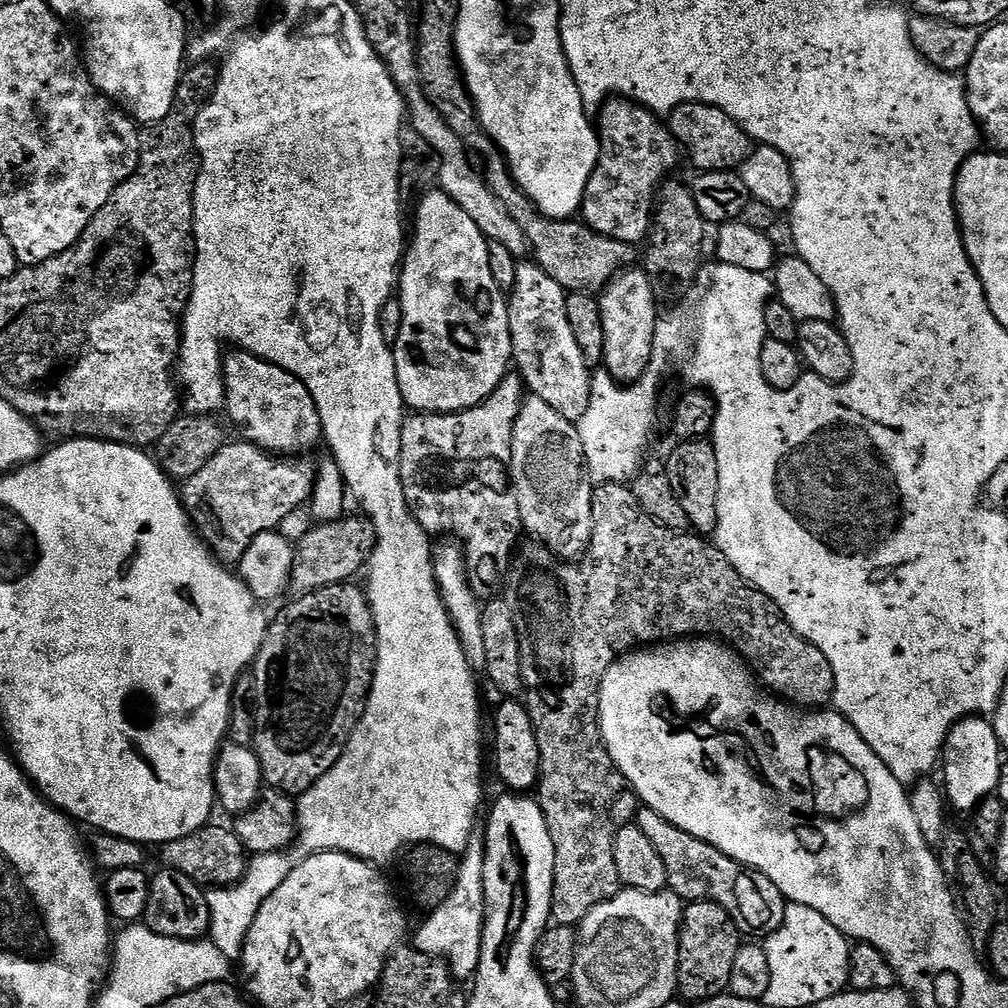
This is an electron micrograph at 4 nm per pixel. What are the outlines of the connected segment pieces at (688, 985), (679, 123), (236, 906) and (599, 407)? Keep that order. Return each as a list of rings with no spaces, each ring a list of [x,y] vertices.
[[[693,901],[687,905],[680,929],[679,995],[690,1004],[723,995],[729,989],[734,958],[738,958],[741,946],[742,933],[724,907],[708,901]]]
[[[680,104],[667,117],[666,123],[686,160],[696,167],[697,173],[731,172],[739,169],[750,151],[750,137],[738,122],[734,122],[734,118],[730,118],[730,114],[726,114],[726,110],[718,110],[718,106]]]
[[[285,850],[283,852],[271,852],[270,854],[255,854],[247,861],[244,876],[236,884],[228,887],[213,887],[207,893],[208,909],[210,910],[210,926],[208,936],[222,954],[233,962],[239,961],[240,955],[244,953],[244,943],[250,934],[250,926],[254,926],[254,918],[258,918],[258,910],[262,910],[262,902],[286,882],[290,870],[294,866],[293,853]]]
[[[605,368],[591,371],[590,405],[576,422],[583,453],[586,454],[588,475],[597,484],[625,484],[635,479],[640,456],[656,428],[650,424],[636,424],[636,386],[613,378]]]

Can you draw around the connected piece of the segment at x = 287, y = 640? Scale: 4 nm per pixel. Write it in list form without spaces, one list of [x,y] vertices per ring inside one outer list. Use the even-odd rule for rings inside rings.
[[[345,582],[319,588],[313,592],[297,595],[293,604],[288,604],[269,623],[268,632],[264,635],[264,641],[259,654],[254,661],[254,673],[256,685],[254,691],[254,717],[255,732],[251,747],[254,749],[258,762],[262,766],[264,783],[269,788],[277,788],[280,792],[286,792],[293,798],[299,798],[322,774],[326,774],[344,757],[344,748],[349,738],[354,734],[358,722],[364,717],[364,711],[368,705],[368,695],[372,689],[372,674],[376,670],[376,627],[372,617],[372,607],[368,605],[368,598],[363,587],[355,588],[355,583]]]

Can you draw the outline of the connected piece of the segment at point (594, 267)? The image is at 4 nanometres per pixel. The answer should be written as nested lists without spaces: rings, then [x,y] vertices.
[[[507,170],[501,172],[498,195],[505,213],[510,214],[510,218],[514,218],[518,226],[522,226],[522,234],[526,234],[534,263],[543,272],[550,274],[550,278],[554,278],[554,282],[558,282],[565,293],[599,294],[619,272],[637,263],[637,249],[631,244],[606,238],[576,218],[551,220],[548,216],[540,215],[532,199],[512,179],[512,173]]]

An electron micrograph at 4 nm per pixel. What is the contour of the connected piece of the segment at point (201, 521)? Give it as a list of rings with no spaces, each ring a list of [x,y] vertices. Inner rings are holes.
[[[247,442],[239,443],[225,443],[179,489],[192,527],[225,566],[239,565],[242,554],[246,554],[258,534],[277,531],[287,516],[309,503],[318,471],[317,465],[311,464],[308,458],[285,458],[263,452]]]

